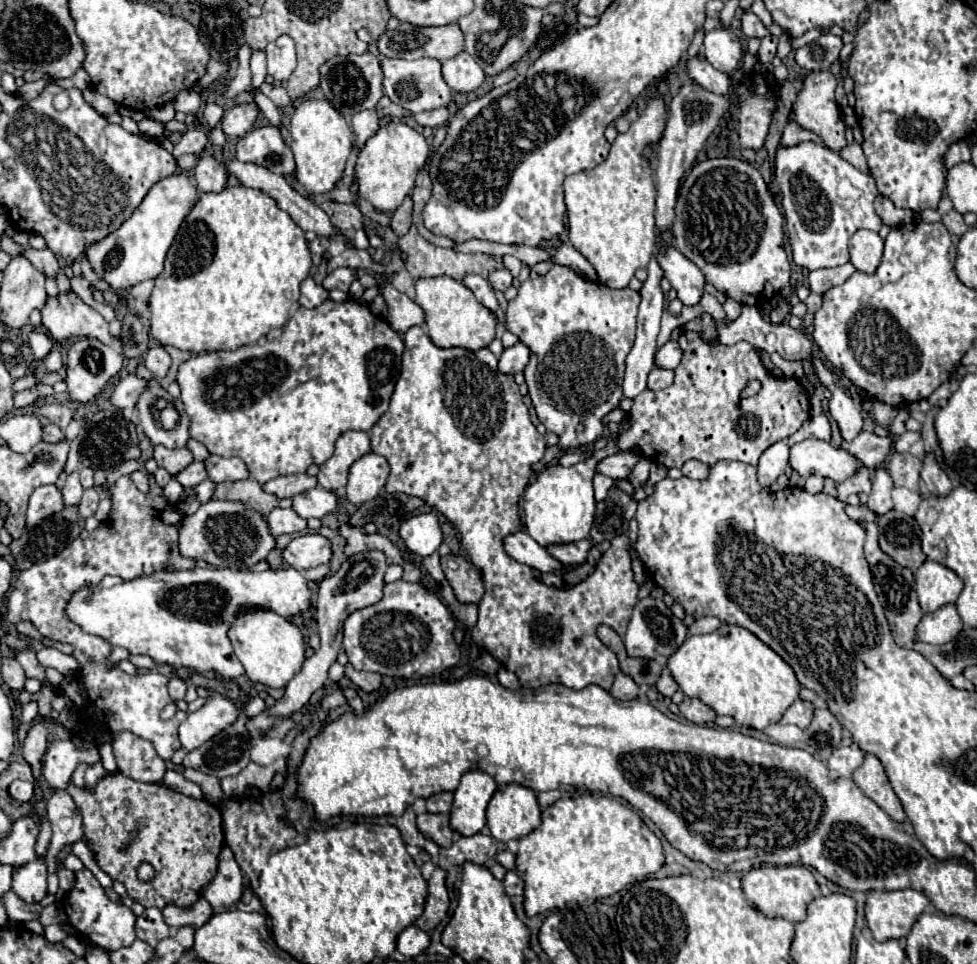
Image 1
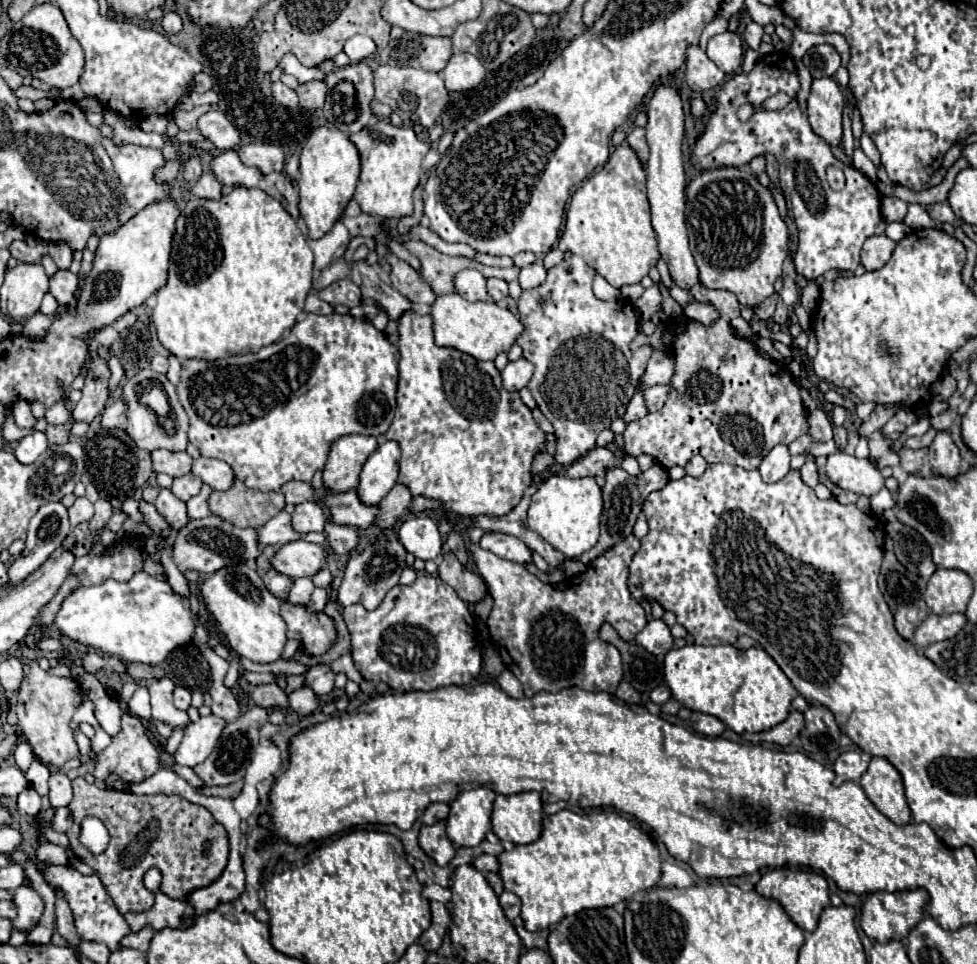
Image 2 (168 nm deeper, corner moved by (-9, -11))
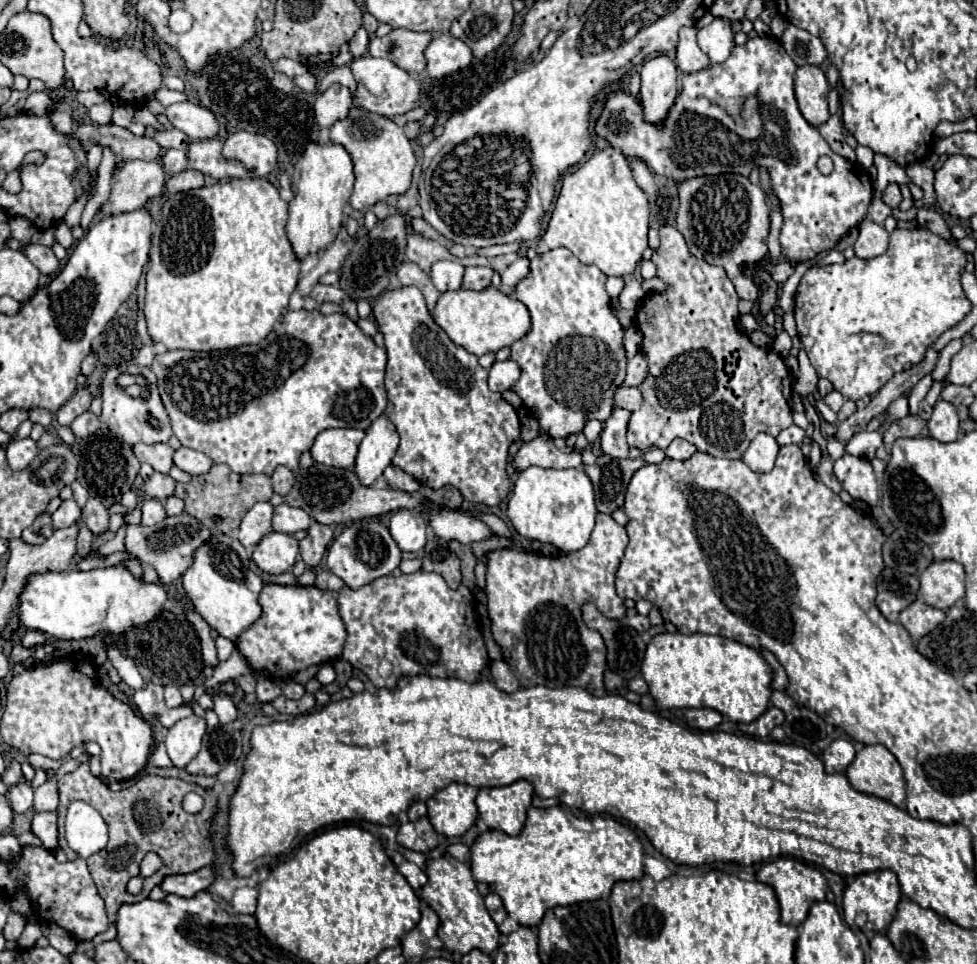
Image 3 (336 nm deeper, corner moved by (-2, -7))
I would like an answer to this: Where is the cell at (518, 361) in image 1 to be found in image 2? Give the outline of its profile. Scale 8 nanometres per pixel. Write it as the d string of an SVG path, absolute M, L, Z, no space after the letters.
M520 358L516 362L508 362L508 366L502 370L504 388L510 390L510 392L522 390L530 382L532 372L534 372L534 366L524 358Z

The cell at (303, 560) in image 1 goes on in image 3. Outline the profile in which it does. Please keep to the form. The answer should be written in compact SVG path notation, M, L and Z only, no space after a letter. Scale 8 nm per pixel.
M269 532L255 546L253 562L263 572L283 574L283 572L291 570L291 566L297 560L297 554L299 554L299 544L293 536Z

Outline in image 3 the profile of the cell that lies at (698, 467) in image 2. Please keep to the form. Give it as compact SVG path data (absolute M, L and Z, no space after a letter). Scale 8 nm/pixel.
M675 438L675 440L667 446L665 454L667 454L669 458L673 458L673 460L687 460L687 458L691 458L691 454L693 454L695 450L697 450L697 448L695 448L693 444L689 444L687 440Z

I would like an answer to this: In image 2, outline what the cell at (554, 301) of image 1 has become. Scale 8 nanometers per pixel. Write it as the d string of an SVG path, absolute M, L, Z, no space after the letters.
M564 254L564 262L548 270L548 278L534 290L524 290L518 300L520 322L524 324L524 332L518 336L518 344L524 350L524 358L534 364L534 376L528 382L528 390L542 414L552 422L554 434L558 440L556 462L562 466L572 466L580 456L586 456L594 446L598 434L608 428L616 418L622 418L628 402L636 390L640 376L652 356L652 346L640 346L636 350L630 348L632 340L640 332L640 320L634 312L634 306L628 300L620 302L604 302L592 292L594 270L586 266L586 262L572 254Z

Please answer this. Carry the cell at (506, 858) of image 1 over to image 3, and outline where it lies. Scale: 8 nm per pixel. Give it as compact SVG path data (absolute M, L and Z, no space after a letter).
M451 844L447 848L447 854L453 856L455 860L459 860L459 862L469 862L469 858L471 858L469 846L465 846L465 844Z

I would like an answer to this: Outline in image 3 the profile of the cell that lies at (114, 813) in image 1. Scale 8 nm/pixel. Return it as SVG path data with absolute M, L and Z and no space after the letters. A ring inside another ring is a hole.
M79 764L75 772L69 772L57 780L57 792L59 792L59 846L67 854L69 860L75 860L77 854L69 848L63 836L63 822L69 802L83 800L91 804L107 822L109 826L109 844L87 858L89 872L95 880L95 886L99 890L99 896L105 900L107 914L113 916L121 904L139 902L149 896L153 886L159 886L161 880L169 874L187 874L195 872L203 866L209 866L215 858L213 846L209 840L209 820L217 810L217 798L211 796L205 788L197 784L189 784L179 778L163 778L157 774L145 774L141 776L133 786L113 792L107 788L107 784L93 776L89 770L89 764ZM189 792L197 792L205 804L197 814L189 814L183 810L183 798ZM147 852L155 852L161 856L163 866L149 878L143 880L143 888L139 894L127 892L127 882L139 874L139 862Z

